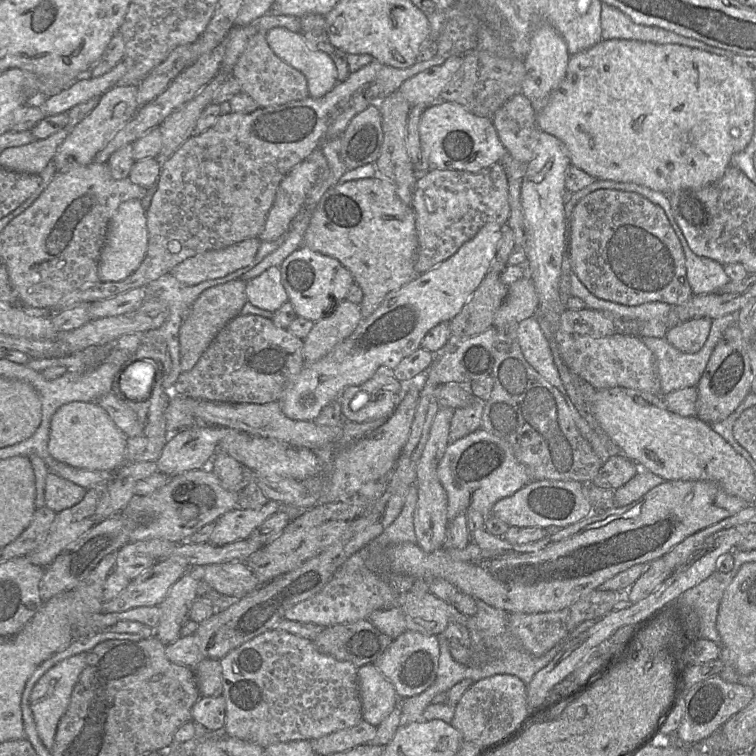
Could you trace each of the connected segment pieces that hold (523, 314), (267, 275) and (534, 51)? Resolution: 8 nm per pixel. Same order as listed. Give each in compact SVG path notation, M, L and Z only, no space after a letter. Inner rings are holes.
M522 277L508 286L508 295L496 312L492 326L498 330L507 325L518 325L522 320L534 317L538 306L533 281L530 277Z
M271 267L246 284L247 300L257 308L276 312L289 302L288 295L281 282L280 268Z
M541 25L533 32L530 50L524 59L526 76L522 93L529 99L536 112L547 105L552 92L564 79L570 56L565 40L553 27Z

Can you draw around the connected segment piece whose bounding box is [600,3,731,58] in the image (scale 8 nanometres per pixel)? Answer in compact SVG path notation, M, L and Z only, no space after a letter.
M602 3L600 25L602 40L620 39L654 44L678 44L729 58L731 54L659 27L636 24L622 11L605 3Z

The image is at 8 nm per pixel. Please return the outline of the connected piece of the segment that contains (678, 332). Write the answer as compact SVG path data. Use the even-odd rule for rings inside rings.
M706 317L690 319L669 329L664 338L680 352L695 353L703 346L709 335L711 320Z

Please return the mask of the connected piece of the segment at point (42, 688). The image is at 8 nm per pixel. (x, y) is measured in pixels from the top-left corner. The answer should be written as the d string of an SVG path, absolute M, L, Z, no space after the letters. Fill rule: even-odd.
M87 652L74 655L48 670L35 684L30 695L30 708L33 713L38 735L45 747L52 752L60 719L70 703L71 694L80 674L87 663Z

